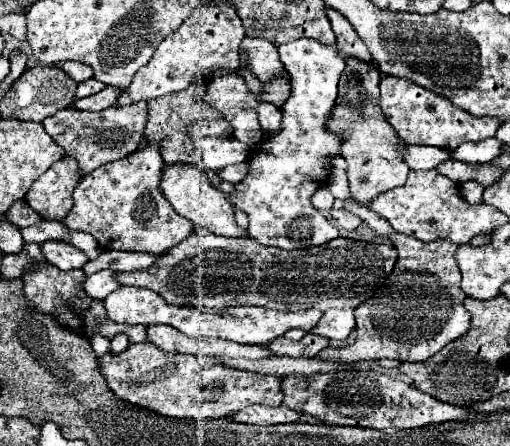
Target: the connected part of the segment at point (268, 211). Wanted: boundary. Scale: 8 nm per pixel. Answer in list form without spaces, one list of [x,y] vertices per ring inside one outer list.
[[[300,38],[294,42],[286,42],[278,46],[280,60],[286,68],[286,72],[292,78],[292,94],[282,106],[282,126],[278,134],[266,134],[252,152],[252,158],[248,158],[248,174],[246,178],[234,186],[234,192],[228,194],[228,202],[242,210],[250,224],[248,234],[262,246],[276,246],[284,250],[294,248],[308,248],[308,246],[320,246],[328,240],[338,238],[338,228],[332,226],[326,216],[312,206],[312,194],[328,184],[328,176],[332,172],[332,158],[340,156],[340,146],[344,142],[344,134],[332,132],[326,128],[326,120],[332,114],[332,108],[336,104],[338,96],[338,78],[344,70],[344,58],[338,54],[338,50],[332,50],[332,46],[324,46],[312,38]]]

